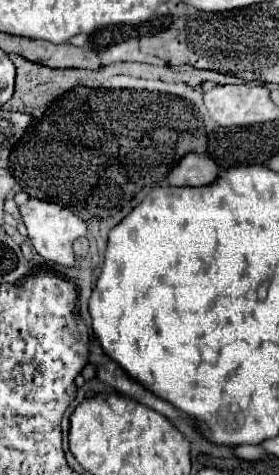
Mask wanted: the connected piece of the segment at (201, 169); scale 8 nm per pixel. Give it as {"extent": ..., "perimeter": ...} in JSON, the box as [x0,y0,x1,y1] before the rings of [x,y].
{"extent":[167,154,217,186],"perimeter":[[[185,154],[177,166],[167,174],[171,186],[205,186],[217,178],[215,162],[205,154]]]}

